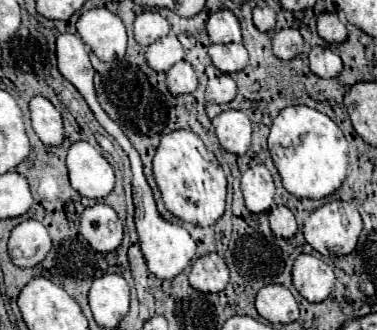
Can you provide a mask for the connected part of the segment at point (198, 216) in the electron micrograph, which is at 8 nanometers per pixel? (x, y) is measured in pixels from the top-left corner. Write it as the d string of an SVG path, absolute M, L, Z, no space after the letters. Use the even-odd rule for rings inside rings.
M180 129L164 135L154 155L154 179L162 193L162 201L172 215L202 227L212 225L222 217L226 201L226 175L214 153L204 147L196 133Z

